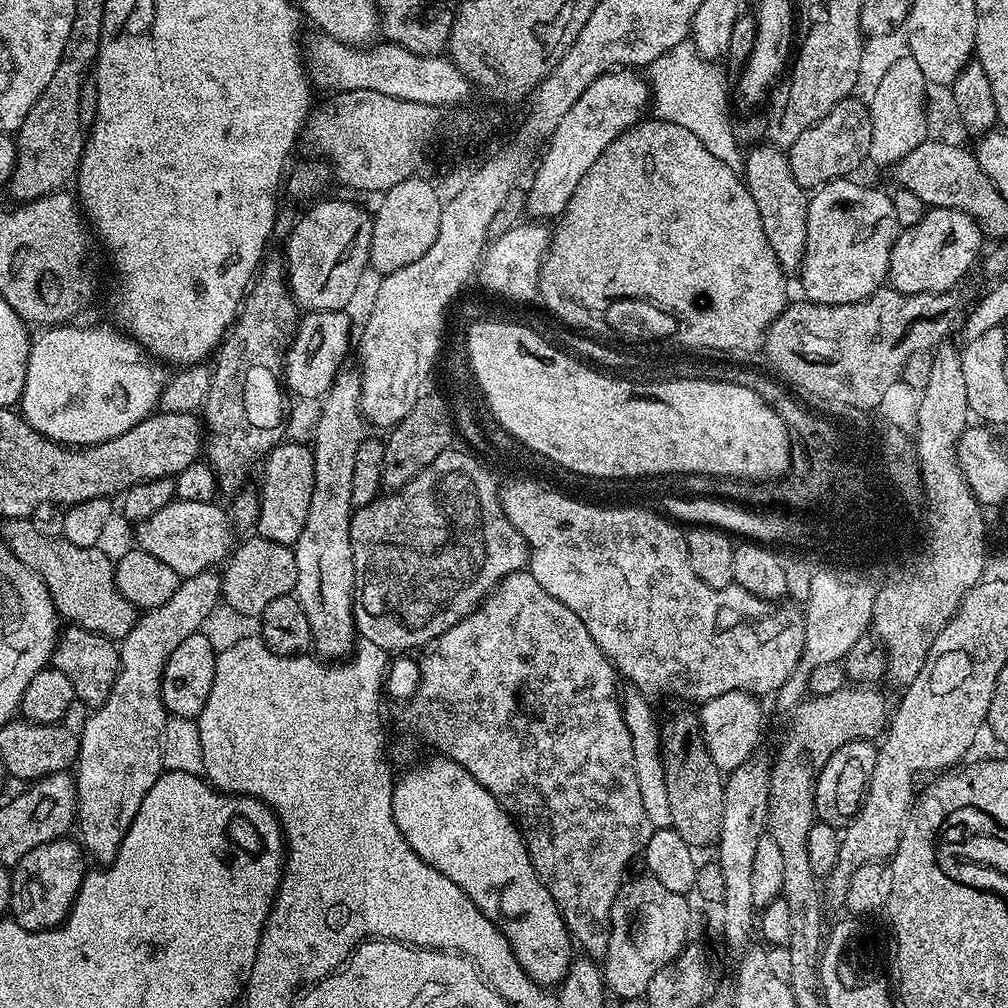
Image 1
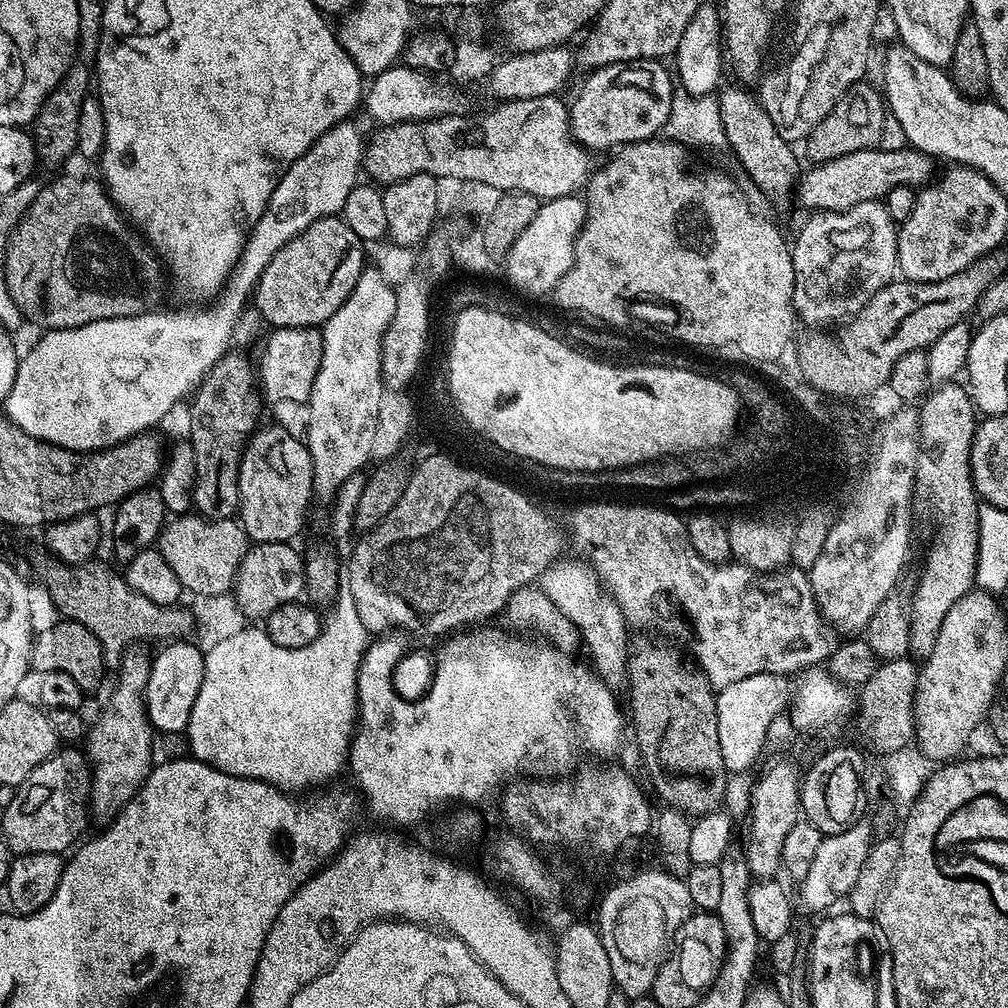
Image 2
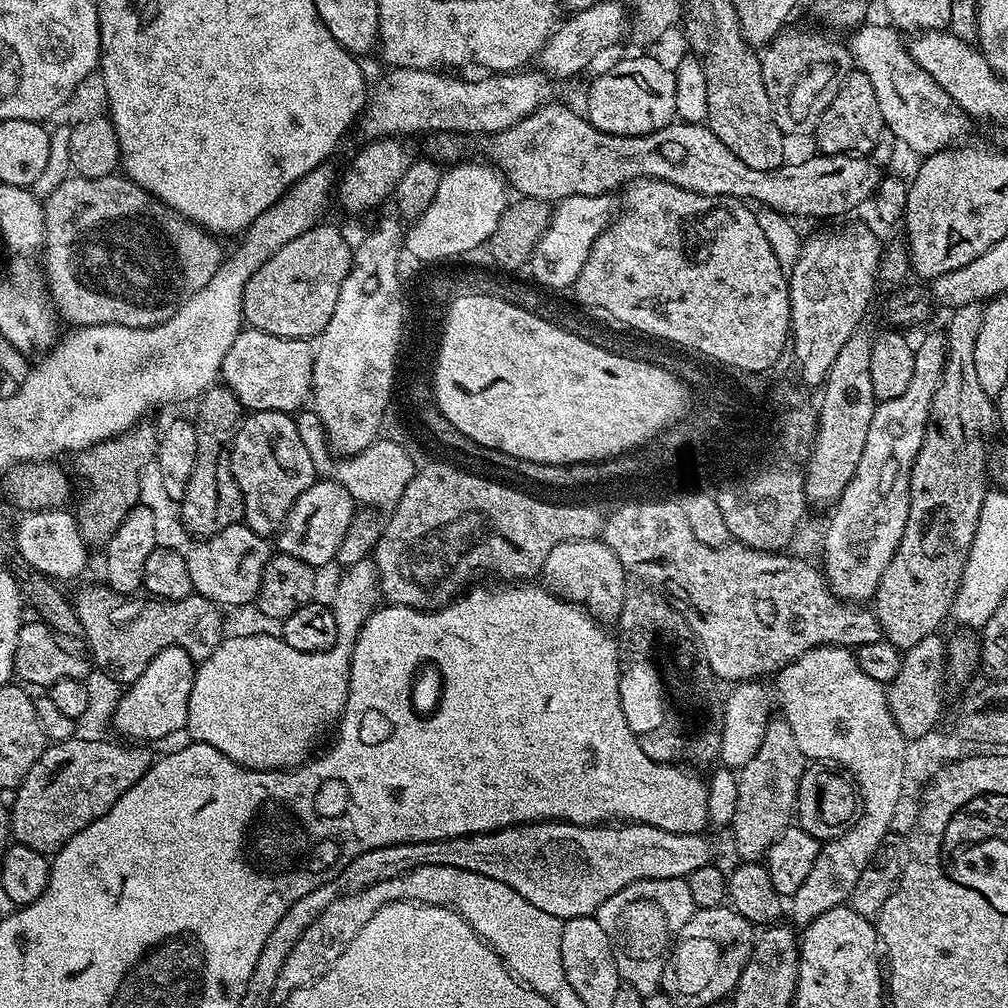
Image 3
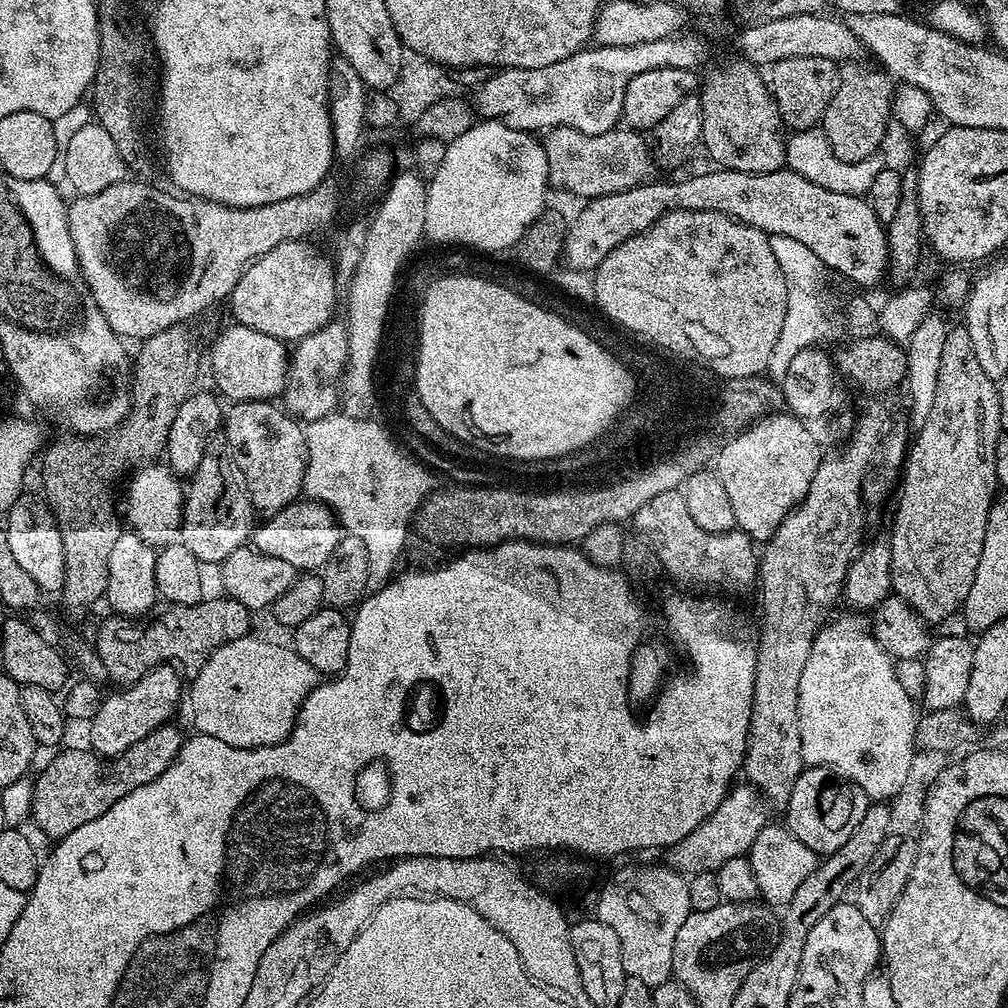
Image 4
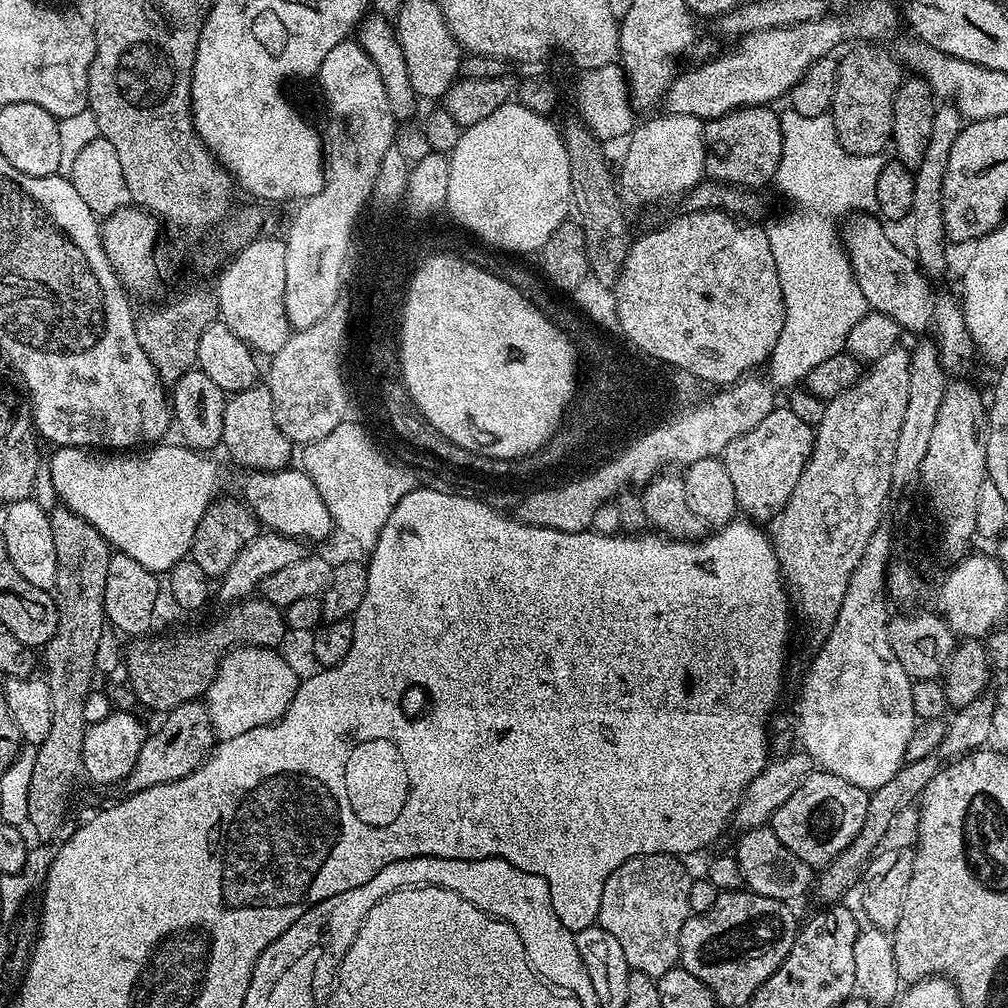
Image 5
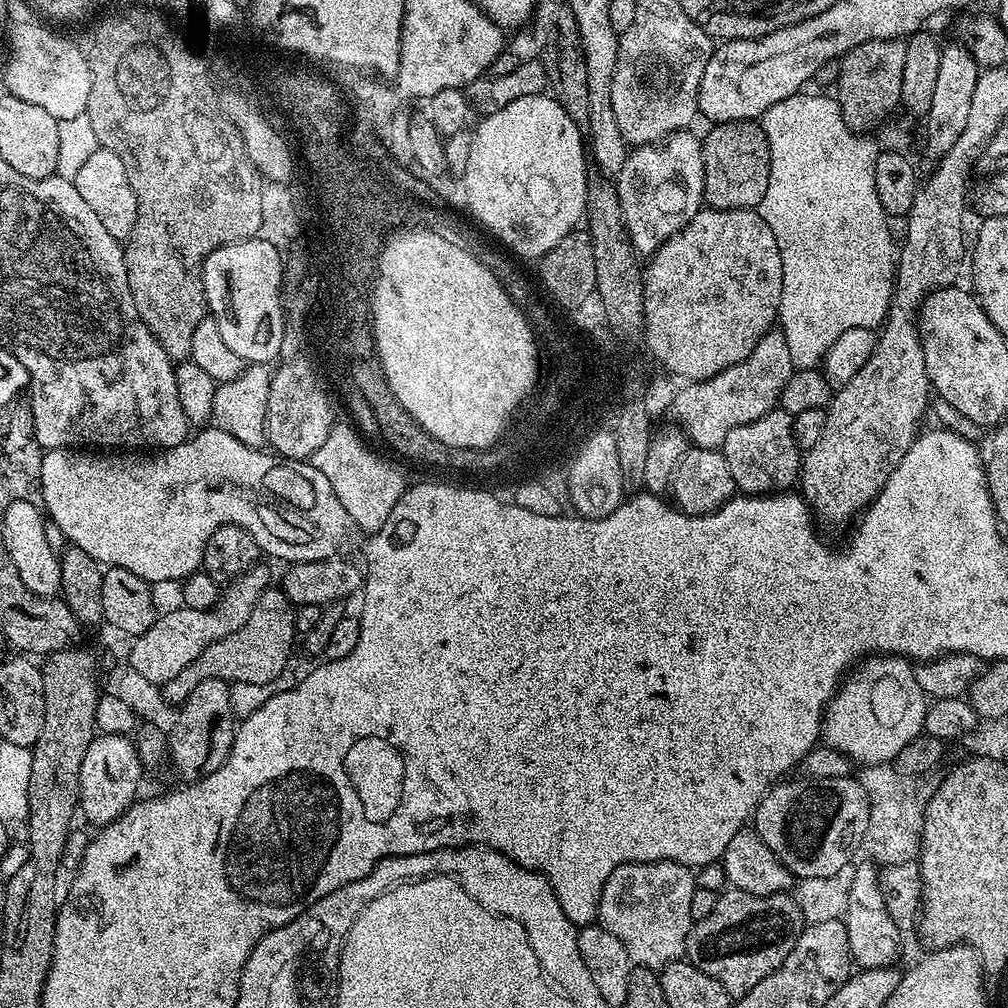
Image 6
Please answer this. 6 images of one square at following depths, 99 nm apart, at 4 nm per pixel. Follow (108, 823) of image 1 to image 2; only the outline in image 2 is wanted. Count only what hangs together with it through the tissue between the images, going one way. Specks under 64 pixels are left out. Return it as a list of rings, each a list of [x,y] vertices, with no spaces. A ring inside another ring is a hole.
[[[137,646],[124,653],[119,661],[120,667],[120,685],[112,692],[109,698],[109,708],[100,716],[100,721],[96,725],[91,725],[87,733],[86,755],[92,766],[92,803],[90,812],[93,817],[96,816],[103,822],[111,822],[115,816],[121,812],[126,805],[136,796],[136,791],[144,784],[144,780],[150,775],[154,767],[152,760],[152,736],[154,729],[152,723],[148,721],[148,712],[144,708],[144,687],[150,678],[152,669],[152,656],[144,653],[143,647]]]

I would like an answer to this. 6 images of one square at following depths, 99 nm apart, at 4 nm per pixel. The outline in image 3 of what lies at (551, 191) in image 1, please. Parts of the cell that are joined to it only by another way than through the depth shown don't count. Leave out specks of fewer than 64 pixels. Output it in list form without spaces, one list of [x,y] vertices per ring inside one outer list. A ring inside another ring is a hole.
[[[632,56],[608,68],[588,88],[586,119],[598,130],[619,136],[649,136],[673,123],[676,116],[676,74],[652,56]]]

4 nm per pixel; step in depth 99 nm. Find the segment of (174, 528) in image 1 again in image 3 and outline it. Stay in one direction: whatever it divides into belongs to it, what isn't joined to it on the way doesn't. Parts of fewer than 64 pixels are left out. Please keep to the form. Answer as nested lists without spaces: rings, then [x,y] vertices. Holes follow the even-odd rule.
[[[241,522],[192,543],[196,544],[185,547],[183,554],[195,595],[204,596],[217,606],[235,606],[255,601],[264,568],[270,559],[269,541],[265,537],[254,534],[254,530]]]

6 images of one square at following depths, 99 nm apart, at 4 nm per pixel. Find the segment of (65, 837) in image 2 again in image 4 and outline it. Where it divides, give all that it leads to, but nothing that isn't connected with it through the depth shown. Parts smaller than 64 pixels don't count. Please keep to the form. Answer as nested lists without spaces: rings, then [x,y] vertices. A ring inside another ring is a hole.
[[[172,722],[162,725],[158,730],[146,734],[142,742],[134,742],[130,750],[111,759],[98,756],[87,747],[65,747],[57,751],[53,755],[57,756],[41,770],[40,777],[35,777],[31,823],[36,823],[49,836],[49,841],[55,842],[66,834],[74,834],[78,826],[86,826],[86,822],[102,818],[102,814],[106,814],[114,802],[126,798],[126,794],[138,790],[138,786],[154,782],[158,774],[166,774],[166,766],[178,758],[178,750],[186,739],[185,733],[180,733],[174,725]]]

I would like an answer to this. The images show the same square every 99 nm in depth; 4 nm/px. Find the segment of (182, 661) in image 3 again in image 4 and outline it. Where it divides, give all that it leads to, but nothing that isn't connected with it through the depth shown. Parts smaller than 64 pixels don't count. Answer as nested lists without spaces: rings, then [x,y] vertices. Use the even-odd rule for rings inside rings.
[[[160,664],[142,678],[138,678],[138,682],[121,687],[113,696],[105,695],[98,706],[98,714],[94,714],[94,718],[87,725],[87,743],[91,751],[105,758],[117,756],[130,750],[134,742],[142,742],[146,734],[169,723],[180,704],[179,675],[181,673],[173,665]]]

